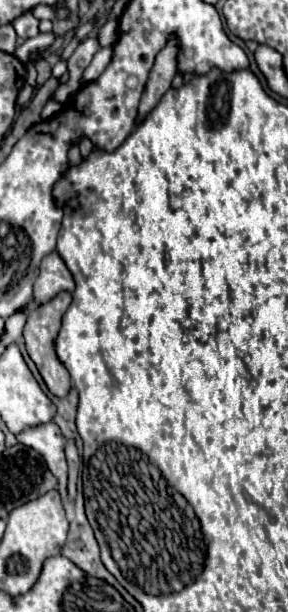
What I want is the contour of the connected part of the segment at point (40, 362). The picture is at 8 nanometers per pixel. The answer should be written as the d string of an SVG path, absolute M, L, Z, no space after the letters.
M59 292L55 298L51 298L49 302L45 304L39 304L27 318L27 324L25 324L25 330L23 330L23 338L25 338L25 346L27 346L27 352L31 356L31 360L35 362L35 366L39 368L39 374L43 376L47 388L51 394L63 398L67 396L69 388L71 388L71 378L69 378L69 372L65 370L65 366L57 360L57 354L55 354L55 338L57 338L57 332L61 328L61 318L65 314L65 310L69 308L71 304L71 294L69 292Z

